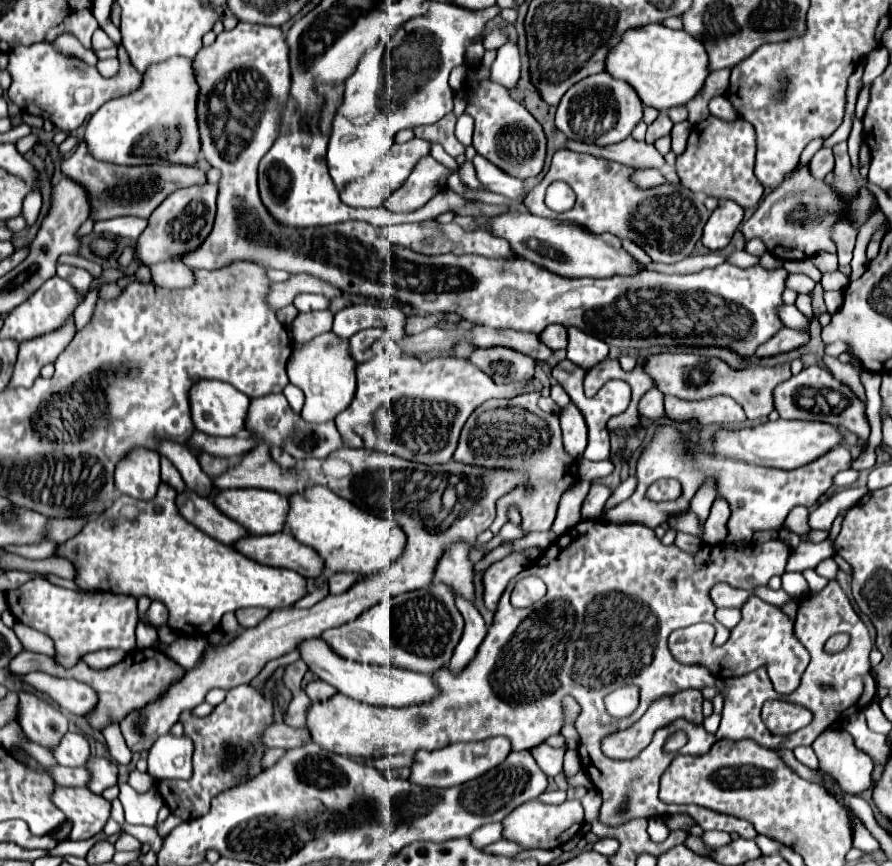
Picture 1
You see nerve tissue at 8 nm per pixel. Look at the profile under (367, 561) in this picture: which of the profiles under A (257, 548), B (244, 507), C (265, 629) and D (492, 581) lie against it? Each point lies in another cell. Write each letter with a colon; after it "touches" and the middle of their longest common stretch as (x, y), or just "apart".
A: touches (308, 547)
B: touches (286, 512)
C: touches (374, 515)
D: apart

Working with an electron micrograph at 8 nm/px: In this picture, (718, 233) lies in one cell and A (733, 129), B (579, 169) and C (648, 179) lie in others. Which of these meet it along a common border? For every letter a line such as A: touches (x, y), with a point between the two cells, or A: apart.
A: touches (734, 201)
B: touches (703, 228)
C: apart

